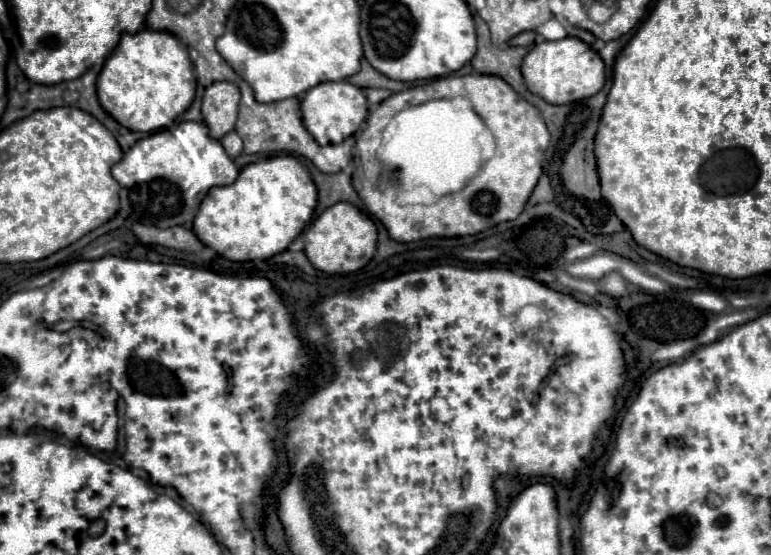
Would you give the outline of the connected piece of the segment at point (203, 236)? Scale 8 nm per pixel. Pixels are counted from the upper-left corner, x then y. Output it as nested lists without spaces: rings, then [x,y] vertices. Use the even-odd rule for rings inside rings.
[[[275,155],[241,169],[235,183],[211,187],[193,221],[195,235],[231,261],[269,259],[289,247],[307,227],[317,205],[317,187],[309,171],[291,155]]]

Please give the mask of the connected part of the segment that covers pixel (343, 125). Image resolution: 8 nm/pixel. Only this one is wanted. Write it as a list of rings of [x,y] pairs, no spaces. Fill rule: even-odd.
[[[327,81],[319,83],[313,89],[309,89],[301,101],[301,113],[303,113],[303,123],[311,137],[319,145],[331,145],[331,143],[341,143],[343,139],[351,137],[361,123],[367,117],[367,99],[363,95],[363,89],[347,83],[347,81]]]

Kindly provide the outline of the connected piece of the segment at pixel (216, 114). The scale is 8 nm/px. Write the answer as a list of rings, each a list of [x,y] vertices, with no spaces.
[[[227,81],[213,83],[205,89],[201,113],[203,113],[205,125],[209,127],[209,135],[213,139],[221,139],[229,131],[233,131],[237,121],[239,99],[241,99],[241,93],[237,85]]]

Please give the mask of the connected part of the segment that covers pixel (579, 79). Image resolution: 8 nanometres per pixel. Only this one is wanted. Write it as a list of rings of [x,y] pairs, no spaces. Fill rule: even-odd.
[[[577,37],[537,43],[523,59],[521,73],[527,89],[551,105],[567,105],[599,93],[605,85],[605,65],[597,51]]]

